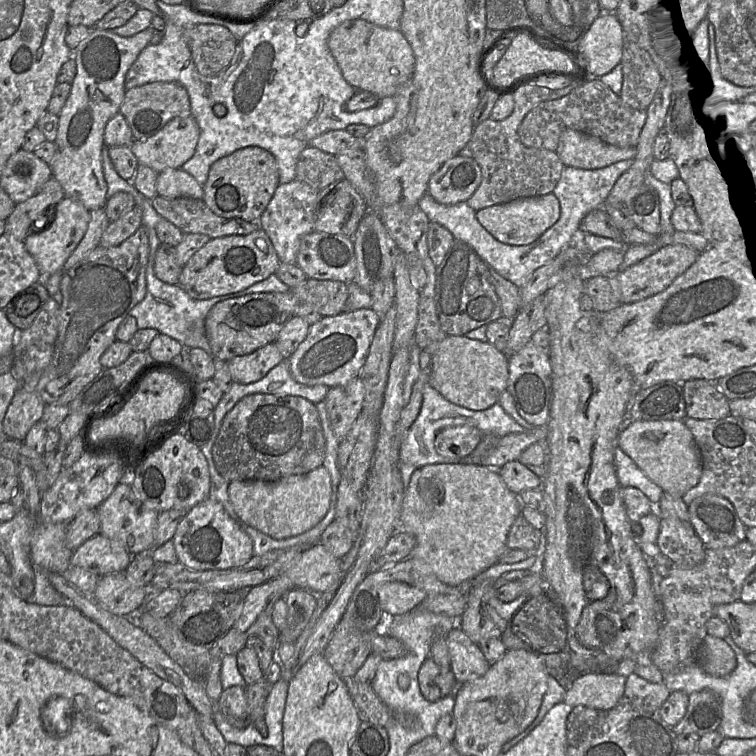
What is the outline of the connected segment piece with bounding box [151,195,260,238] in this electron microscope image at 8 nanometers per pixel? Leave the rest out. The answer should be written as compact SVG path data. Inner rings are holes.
M158 195L151 199L151 204L161 217L173 223L184 234L200 233L217 238L247 235L260 229L257 222L215 214L202 199L165 198Z

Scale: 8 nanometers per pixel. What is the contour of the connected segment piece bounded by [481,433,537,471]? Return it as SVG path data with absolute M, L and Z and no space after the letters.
M511 433L499 440L493 452L483 460L481 466L496 469L497 471L506 463L519 460L520 455L527 447L537 442L533 435L526 433Z

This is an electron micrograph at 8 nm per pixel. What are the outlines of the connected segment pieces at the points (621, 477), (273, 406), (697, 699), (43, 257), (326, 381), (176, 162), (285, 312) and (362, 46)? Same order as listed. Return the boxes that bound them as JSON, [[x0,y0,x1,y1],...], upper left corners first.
[[614,447,664,505],[212,394,326,482],[673,689,722,737],[25,196,90,277],[289,308,381,386],[130,115,199,173],[205,292,299,360],[328,19,414,98]]

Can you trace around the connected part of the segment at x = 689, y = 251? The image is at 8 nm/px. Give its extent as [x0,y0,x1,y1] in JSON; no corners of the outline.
[612,244,699,304]

